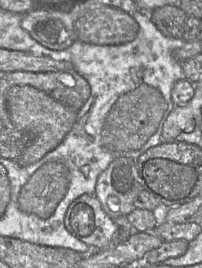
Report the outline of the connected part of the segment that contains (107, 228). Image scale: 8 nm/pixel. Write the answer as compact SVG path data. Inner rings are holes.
M84 194L68 207L65 227L92 250L103 250L111 244L116 232L114 220L103 210L96 196Z

